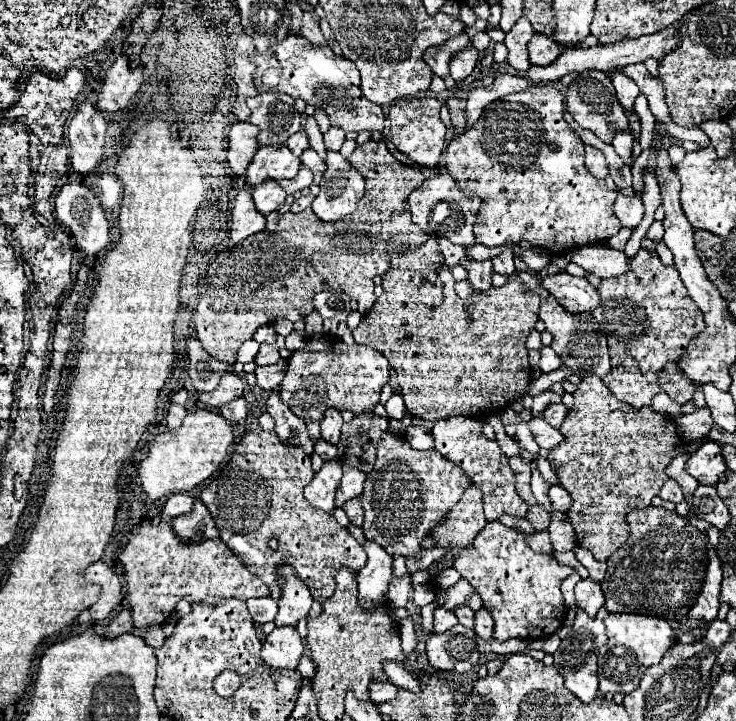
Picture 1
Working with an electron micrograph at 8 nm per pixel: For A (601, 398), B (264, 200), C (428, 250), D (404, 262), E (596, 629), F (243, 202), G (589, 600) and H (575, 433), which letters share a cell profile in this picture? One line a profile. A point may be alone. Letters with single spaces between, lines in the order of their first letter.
A H
B
C D
E
F
G

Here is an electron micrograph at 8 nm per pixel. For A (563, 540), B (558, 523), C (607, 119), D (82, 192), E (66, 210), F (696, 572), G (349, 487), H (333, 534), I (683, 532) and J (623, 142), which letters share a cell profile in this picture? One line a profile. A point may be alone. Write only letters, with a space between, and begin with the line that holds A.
A B
C
D E
F I
G
H
J

